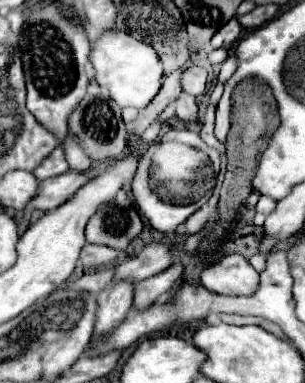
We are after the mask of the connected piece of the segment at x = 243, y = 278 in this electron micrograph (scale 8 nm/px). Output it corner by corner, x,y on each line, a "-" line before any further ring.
240,254
224,256
220,262
206,268
200,280
210,292
226,296
248,296
258,288
258,272

